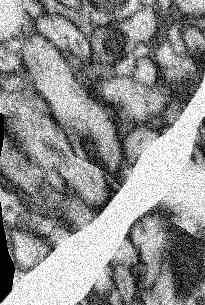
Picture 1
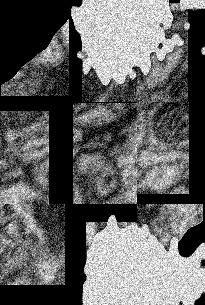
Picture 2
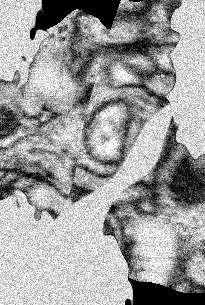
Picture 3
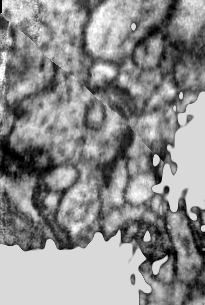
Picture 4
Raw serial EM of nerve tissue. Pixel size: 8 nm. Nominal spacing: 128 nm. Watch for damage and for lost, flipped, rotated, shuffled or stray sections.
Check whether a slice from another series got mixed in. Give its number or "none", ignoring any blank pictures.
none

